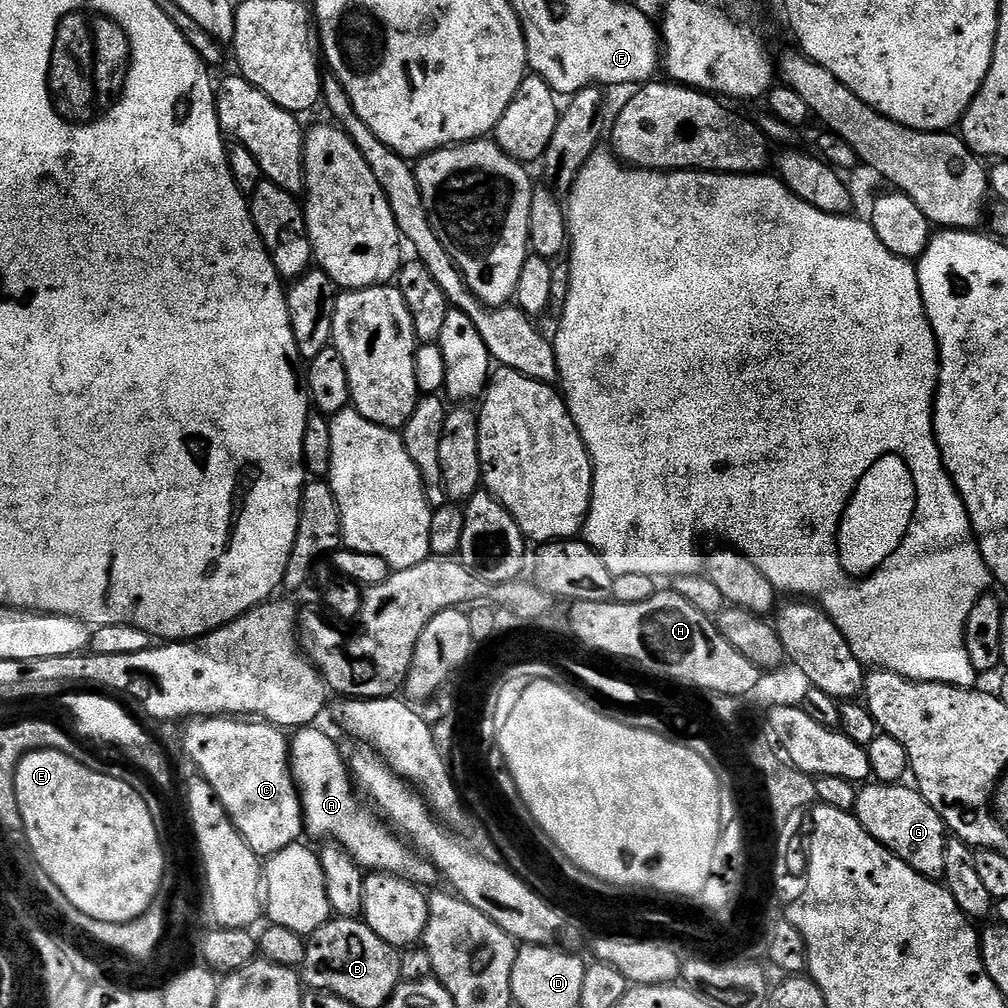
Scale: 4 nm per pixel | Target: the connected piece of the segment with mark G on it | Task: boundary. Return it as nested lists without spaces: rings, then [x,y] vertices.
[[[868,782],[857,791],[854,815],[856,820],[886,850],[890,850],[906,866],[910,866],[918,874],[939,881],[946,870],[946,842],[950,839],[942,818],[922,798],[922,794],[907,783],[881,784]]]

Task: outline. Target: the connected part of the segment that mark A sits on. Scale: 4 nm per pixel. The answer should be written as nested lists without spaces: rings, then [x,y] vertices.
[[[320,726],[299,729],[291,737],[290,771],[300,794],[300,805],[304,808],[304,826],[309,837],[328,836],[324,838],[341,844],[357,864],[368,872],[389,872],[421,886],[429,886],[428,884],[438,880],[436,867],[411,844],[397,836],[361,799],[350,775],[345,753],[344,756],[340,753],[339,746]]]

